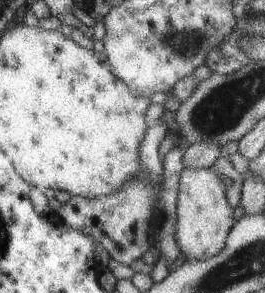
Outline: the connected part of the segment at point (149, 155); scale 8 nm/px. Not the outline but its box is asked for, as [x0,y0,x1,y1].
[56,119,167,266]

